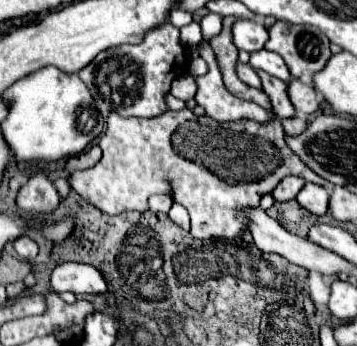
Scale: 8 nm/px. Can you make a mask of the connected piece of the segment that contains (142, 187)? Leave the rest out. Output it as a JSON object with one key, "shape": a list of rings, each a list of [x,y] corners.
{"shape":[[[184,108],[178,112],[166,110],[156,118],[124,118],[120,114],[110,114],[106,120],[106,132],[100,138],[102,160],[88,170],[74,172],[68,182],[70,186],[92,206],[102,210],[104,214],[122,214],[124,210],[146,210],[146,200],[152,194],[166,194],[174,202],[182,204],[190,212],[192,230],[190,234],[198,240],[234,240],[248,230],[246,212],[250,208],[258,208],[258,202],[264,194],[270,194],[276,184],[284,176],[300,176],[306,182],[320,184],[324,188],[332,188],[324,178],[308,170],[292,154],[292,150],[284,142],[284,130],[280,120],[270,122],[268,126],[260,126],[256,122],[240,120],[240,122],[226,122],[218,124],[212,118],[198,118],[192,110]]]}

